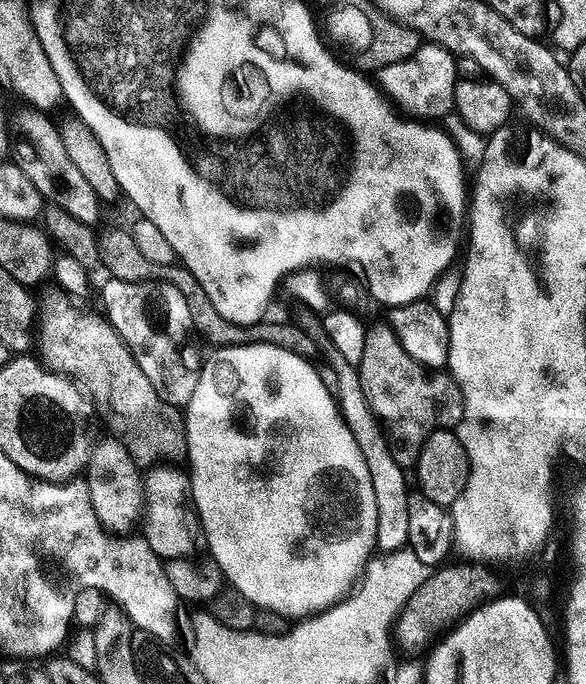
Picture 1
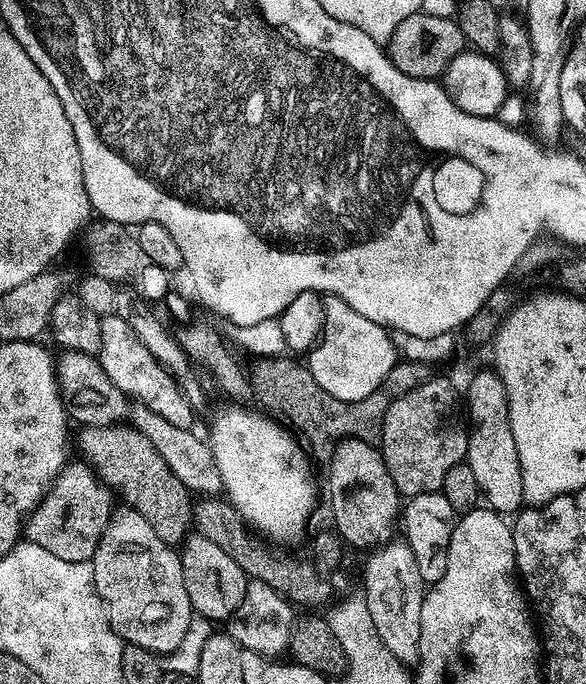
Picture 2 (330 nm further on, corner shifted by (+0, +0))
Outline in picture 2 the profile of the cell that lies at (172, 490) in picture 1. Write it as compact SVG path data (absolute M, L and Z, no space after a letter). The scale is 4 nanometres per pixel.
M199 534L189 535L180 552L182 562L182 582L186 582L186 594L190 594L192 611L197 617L213 622L227 621L236 613L246 594L249 578L215 542Z

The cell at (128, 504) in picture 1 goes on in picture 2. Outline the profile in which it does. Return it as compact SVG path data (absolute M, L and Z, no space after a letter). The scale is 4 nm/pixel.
M127 506L113 511L90 561L94 586L108 625L125 645L167 654L178 650L194 618L186 582L182 582L180 552L154 534L154 526Z

